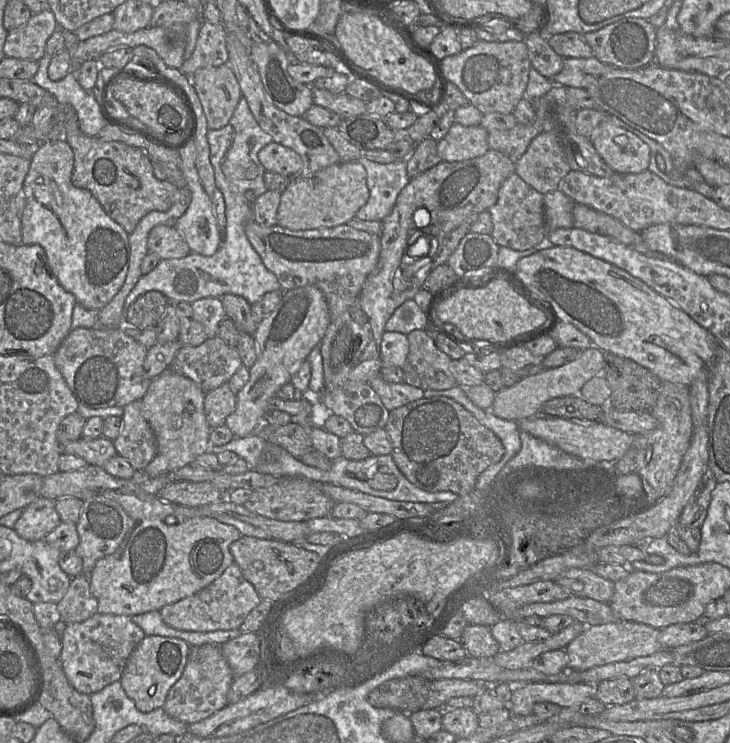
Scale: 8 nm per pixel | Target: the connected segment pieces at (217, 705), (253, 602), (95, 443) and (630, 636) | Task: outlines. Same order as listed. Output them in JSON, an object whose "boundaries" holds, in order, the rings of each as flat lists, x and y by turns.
{"boundaries":[[[220,645,192,646,181,677,170,688,163,709,172,718,186,724,204,720,227,706,227,694,234,675]],[[236,563,231,564,211,584,199,592,161,608,162,620,168,626,184,631,211,632,239,629,247,615,262,601,253,585,242,575]],[[101,436,95,439,81,437,67,444,61,444,61,453,68,453,83,458,89,465,103,467,117,452,113,441]],[[617,621,587,626,565,648,568,655,568,671,583,671,595,666,629,661,637,657,655,654,663,649,658,640,659,632,659,629,634,621]]]}

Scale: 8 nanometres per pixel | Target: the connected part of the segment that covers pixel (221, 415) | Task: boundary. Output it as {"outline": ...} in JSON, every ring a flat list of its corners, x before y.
{"outline":[[225,383,207,393,204,397,204,413,211,429,225,424,226,418,236,408,236,394]]}

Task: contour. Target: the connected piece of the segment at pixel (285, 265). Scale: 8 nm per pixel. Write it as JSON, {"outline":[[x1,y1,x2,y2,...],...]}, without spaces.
{"outline":[[250,221,245,225,245,234,265,267,277,277,283,291,303,286,315,286,322,291,328,304,330,323,354,304,367,277,377,265,381,249,380,236,354,229,348,224,330,228,290,230,279,225,265,227]]}

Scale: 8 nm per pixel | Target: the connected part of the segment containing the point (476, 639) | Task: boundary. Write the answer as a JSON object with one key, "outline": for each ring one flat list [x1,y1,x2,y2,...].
{"outline":[[468,624,459,642,467,654,473,657,493,658,501,651,500,644,491,633,491,628,486,625]]}

